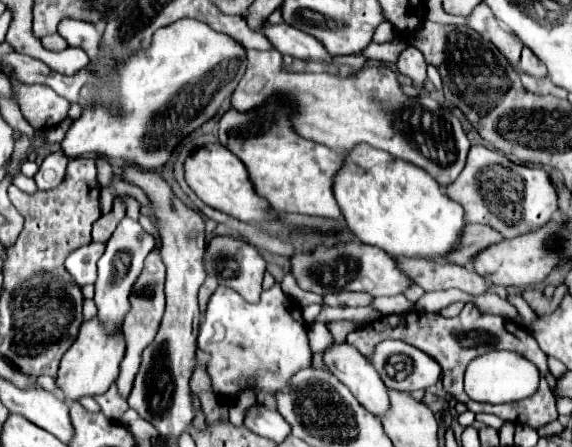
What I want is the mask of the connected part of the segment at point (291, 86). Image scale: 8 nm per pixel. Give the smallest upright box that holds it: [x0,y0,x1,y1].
[231,48,471,188]

